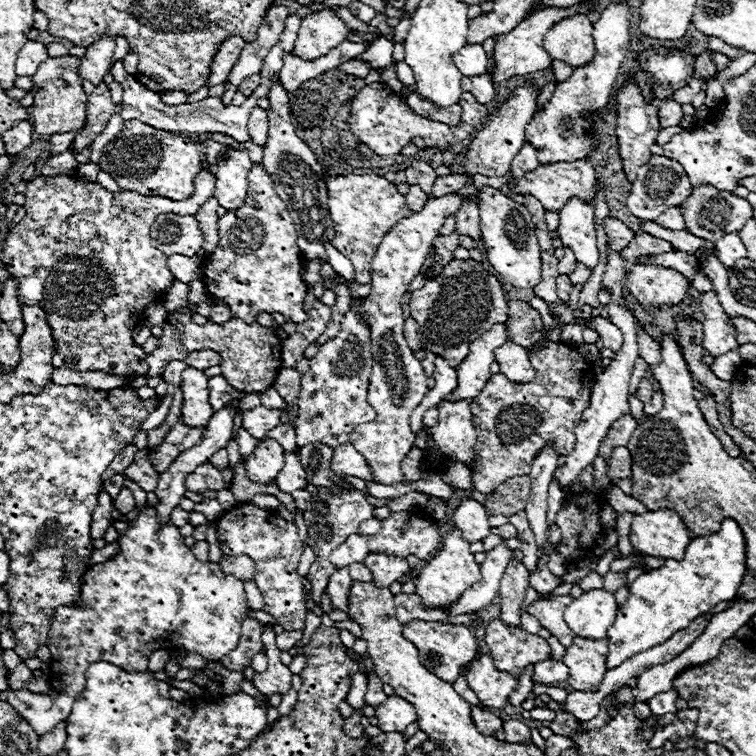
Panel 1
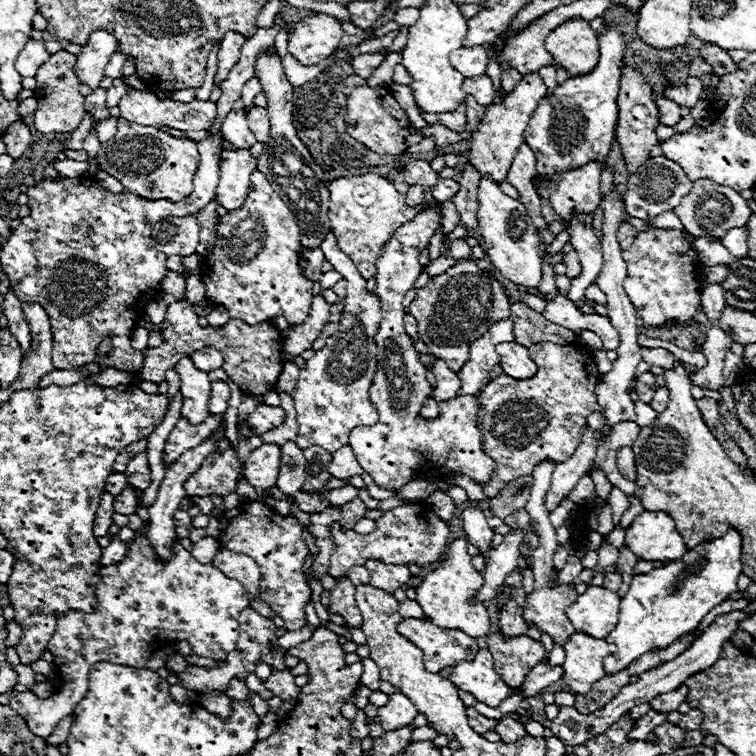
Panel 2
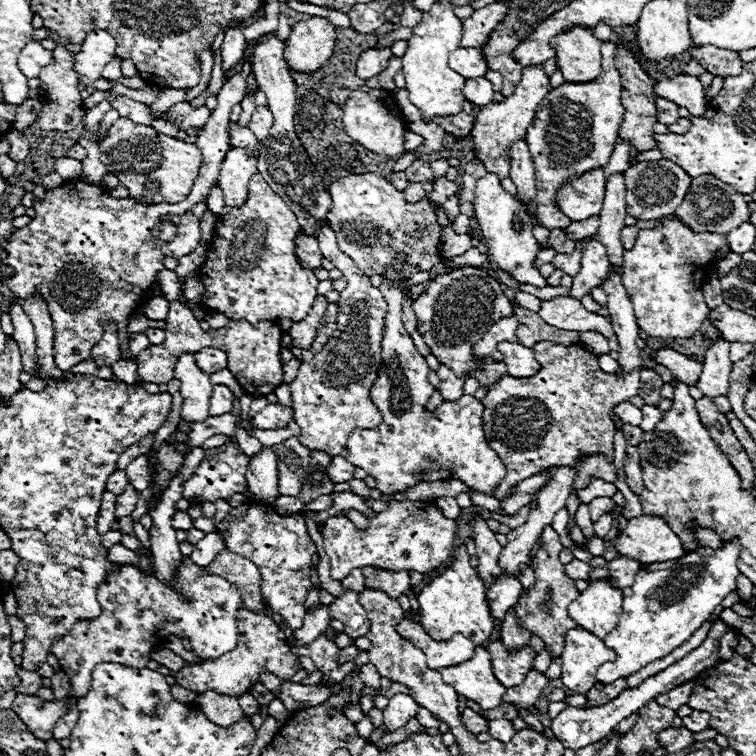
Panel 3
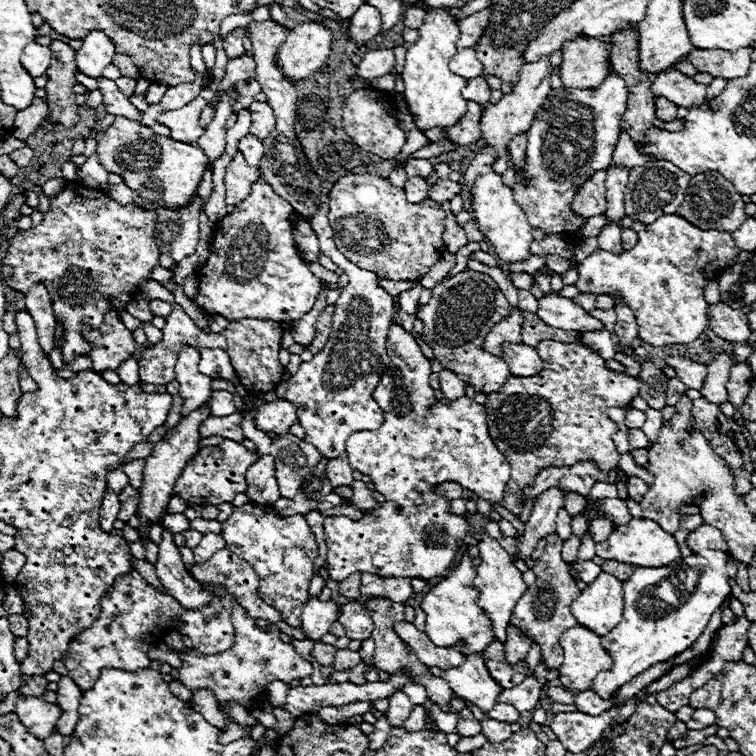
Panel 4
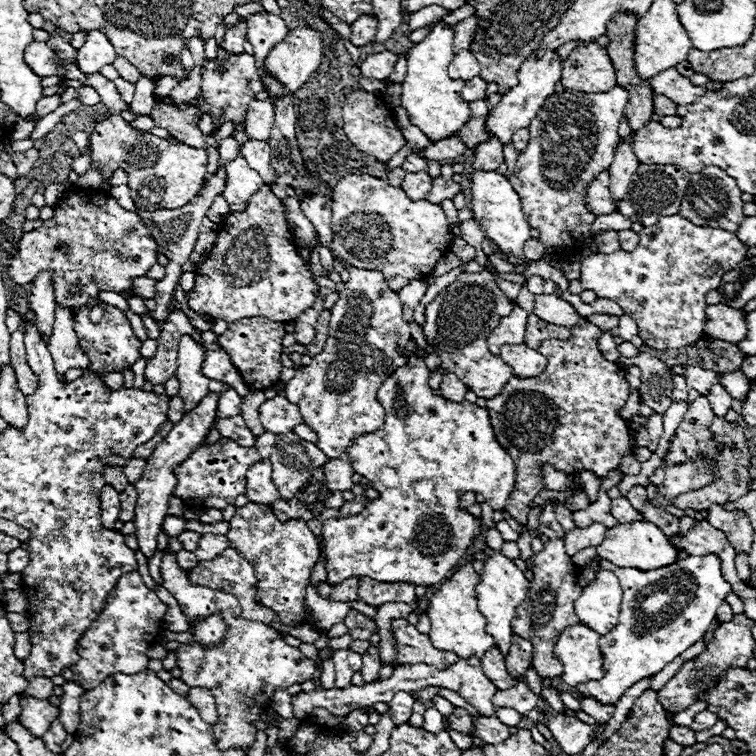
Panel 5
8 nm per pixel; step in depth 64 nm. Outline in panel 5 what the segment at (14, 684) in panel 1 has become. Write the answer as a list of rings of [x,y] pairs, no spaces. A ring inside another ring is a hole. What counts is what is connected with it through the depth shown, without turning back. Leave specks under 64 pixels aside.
[[[36,676],[34,680],[28,682],[28,688],[24,690],[24,694],[26,696],[32,696],[32,698],[48,700],[54,694],[54,684],[52,684],[52,680],[44,680],[44,678]]]

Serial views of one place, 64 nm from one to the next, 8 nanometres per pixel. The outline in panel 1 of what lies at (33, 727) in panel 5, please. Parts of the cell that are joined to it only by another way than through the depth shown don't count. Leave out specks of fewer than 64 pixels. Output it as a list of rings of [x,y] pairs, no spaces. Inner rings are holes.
[[[152,508],[138,514],[138,520],[128,524],[128,532],[118,536],[118,542],[122,552],[116,558],[104,564],[94,564],[86,572],[80,602],[72,608],[62,606],[54,614],[48,638],[48,650],[52,652],[48,662],[50,692],[42,696],[26,690],[10,690],[8,694],[8,704],[12,704],[24,720],[28,720],[38,736],[48,734],[56,724],[68,718],[76,696],[84,690],[84,674],[92,662],[110,662],[128,672],[144,672],[148,668],[148,656],[156,650],[184,646],[188,652],[200,654],[206,660],[220,660],[238,644],[242,618],[248,612],[242,580],[226,576],[218,564],[196,560],[190,548],[184,546],[184,536],[180,536],[178,528],[174,524],[160,526]]]

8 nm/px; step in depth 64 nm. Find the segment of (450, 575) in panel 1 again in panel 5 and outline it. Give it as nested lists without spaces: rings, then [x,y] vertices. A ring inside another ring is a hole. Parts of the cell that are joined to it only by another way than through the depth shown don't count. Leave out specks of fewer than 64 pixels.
[[[466,562],[430,598],[430,602],[426,606],[426,614],[428,614],[430,624],[432,624],[428,636],[430,636],[432,644],[434,644],[434,648],[448,650],[448,652],[456,652],[460,658],[480,656],[480,660],[482,660],[484,654],[494,646],[494,638],[490,634],[486,634],[486,630],[484,630],[486,628],[486,618],[478,610],[476,584],[480,584],[480,576],[474,572],[472,564]]]

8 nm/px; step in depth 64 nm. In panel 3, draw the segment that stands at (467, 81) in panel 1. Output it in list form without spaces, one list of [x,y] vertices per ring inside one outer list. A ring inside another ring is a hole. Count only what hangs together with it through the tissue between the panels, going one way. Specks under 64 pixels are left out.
[[[476,78],[476,80],[466,80],[464,88],[462,88],[464,96],[468,102],[476,104],[476,106],[486,106],[492,102],[492,82],[488,82],[486,78]]]

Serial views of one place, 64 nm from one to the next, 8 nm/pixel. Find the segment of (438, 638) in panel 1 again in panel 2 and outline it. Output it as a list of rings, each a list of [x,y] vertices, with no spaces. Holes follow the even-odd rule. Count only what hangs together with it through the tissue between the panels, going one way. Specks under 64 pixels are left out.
[[[406,618],[398,624],[398,632],[408,638],[412,644],[422,648],[426,654],[428,672],[440,672],[440,668],[456,666],[462,660],[472,660],[478,652],[478,644],[474,638],[460,630],[440,630],[438,626],[418,620]]]

